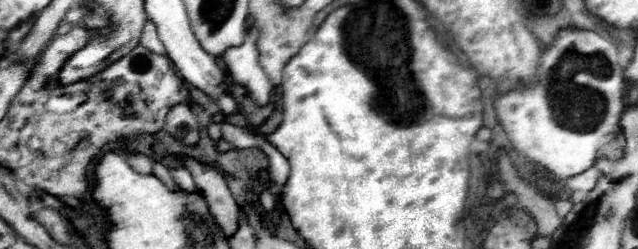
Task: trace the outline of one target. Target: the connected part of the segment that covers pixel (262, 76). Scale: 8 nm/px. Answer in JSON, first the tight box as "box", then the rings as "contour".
{"box":[222,27,272,105],"contour":[[[250,27],[246,31],[244,43],[238,45],[238,47],[226,49],[222,59],[228,67],[228,73],[230,73],[232,81],[246,87],[250,97],[254,99],[254,103],[266,105],[270,101],[272,83],[270,83],[270,79],[266,77],[266,73],[260,65],[256,41],[258,41],[258,29]]]}

